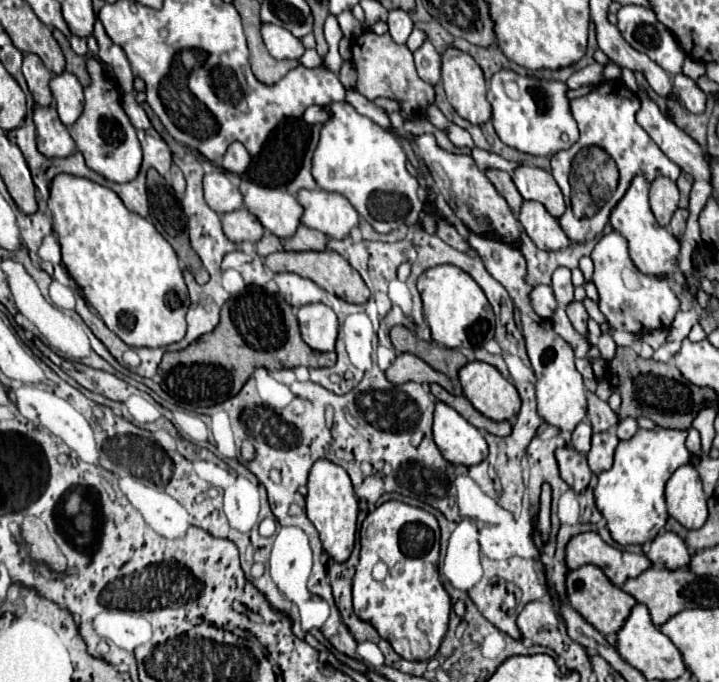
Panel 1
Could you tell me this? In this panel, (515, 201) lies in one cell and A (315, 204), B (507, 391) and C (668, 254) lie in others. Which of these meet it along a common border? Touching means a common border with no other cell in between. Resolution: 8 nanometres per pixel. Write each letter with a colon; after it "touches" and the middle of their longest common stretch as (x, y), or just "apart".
A: apart
B: apart
C: apart

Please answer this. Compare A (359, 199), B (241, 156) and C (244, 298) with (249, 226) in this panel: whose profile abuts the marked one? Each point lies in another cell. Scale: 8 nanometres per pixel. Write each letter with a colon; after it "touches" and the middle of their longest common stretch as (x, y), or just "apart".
A: apart
B: apart
C: apart

